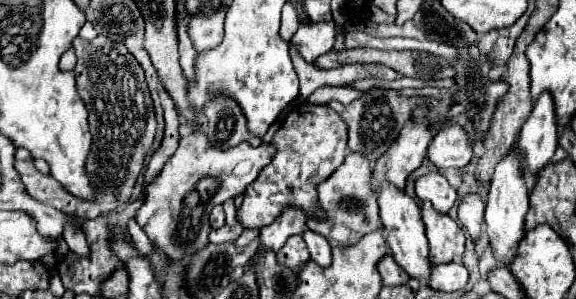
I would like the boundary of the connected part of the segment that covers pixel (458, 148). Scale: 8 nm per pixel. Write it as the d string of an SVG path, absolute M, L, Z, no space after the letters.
M449 124L443 126L431 140L427 156L439 170L465 168L473 160L473 148L469 144L467 132L457 124Z

